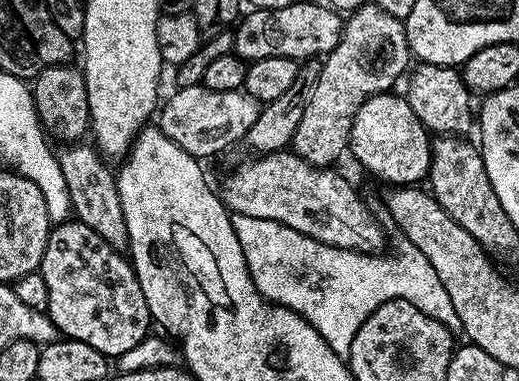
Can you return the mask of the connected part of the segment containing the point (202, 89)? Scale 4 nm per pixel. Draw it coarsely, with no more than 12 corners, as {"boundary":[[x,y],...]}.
{"boundary":[[179,87],[157,126],[200,161],[246,140],[260,103]]}

